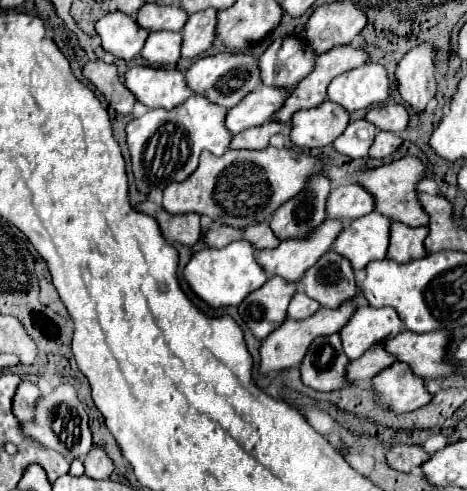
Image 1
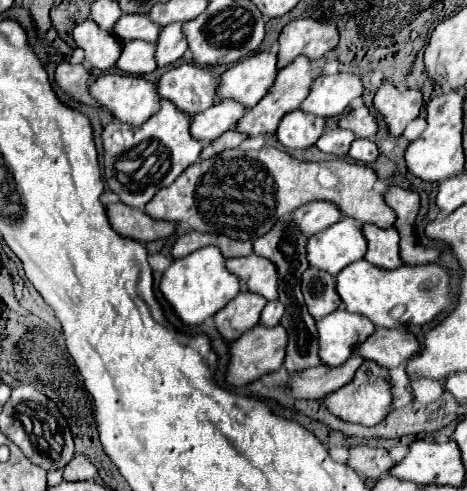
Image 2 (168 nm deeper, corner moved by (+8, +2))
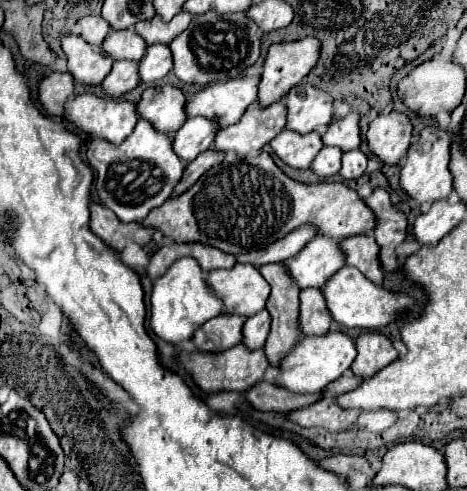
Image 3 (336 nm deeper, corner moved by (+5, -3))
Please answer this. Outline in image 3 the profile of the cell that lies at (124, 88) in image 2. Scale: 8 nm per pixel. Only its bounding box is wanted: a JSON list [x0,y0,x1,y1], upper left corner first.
[65,93,139,143]

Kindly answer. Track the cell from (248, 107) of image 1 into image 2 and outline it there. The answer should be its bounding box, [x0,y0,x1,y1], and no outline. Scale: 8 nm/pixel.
[190,102,244,142]

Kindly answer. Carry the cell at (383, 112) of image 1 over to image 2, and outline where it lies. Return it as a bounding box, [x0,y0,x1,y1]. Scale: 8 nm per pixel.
[338,106,378,140]

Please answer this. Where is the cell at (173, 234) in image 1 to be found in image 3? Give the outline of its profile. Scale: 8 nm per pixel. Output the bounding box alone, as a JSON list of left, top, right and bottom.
[91,205,155,251]

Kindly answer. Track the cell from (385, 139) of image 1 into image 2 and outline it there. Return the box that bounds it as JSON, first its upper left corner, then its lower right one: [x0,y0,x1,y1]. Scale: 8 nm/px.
[348,138,378,164]

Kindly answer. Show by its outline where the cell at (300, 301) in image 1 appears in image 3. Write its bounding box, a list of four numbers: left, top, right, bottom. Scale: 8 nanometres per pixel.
[243,309,271,349]

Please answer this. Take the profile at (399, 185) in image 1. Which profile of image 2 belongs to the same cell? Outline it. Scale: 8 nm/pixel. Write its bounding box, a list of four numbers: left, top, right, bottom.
[146,146,396,242]

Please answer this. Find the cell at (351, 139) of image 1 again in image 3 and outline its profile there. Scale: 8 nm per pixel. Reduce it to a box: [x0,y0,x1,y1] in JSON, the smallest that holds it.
[311,147,343,177]

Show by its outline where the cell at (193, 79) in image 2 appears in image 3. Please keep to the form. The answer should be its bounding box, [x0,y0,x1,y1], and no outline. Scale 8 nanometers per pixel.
[137,87,187,135]

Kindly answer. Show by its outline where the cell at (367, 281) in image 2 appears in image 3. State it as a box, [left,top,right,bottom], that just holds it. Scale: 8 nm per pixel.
[323,267,417,329]

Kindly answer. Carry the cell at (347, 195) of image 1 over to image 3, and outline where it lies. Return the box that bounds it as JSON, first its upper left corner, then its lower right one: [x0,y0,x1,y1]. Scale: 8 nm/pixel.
[237,223,315,267]

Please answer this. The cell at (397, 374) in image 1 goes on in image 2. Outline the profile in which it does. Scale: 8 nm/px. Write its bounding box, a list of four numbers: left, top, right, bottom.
[320,362,392,426]

